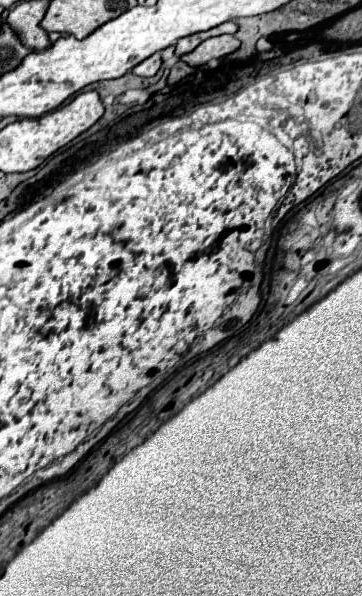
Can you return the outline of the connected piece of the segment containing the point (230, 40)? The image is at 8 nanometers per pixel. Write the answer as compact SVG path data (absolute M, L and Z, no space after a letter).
M223 34L223 36L217 36L217 38L209 38L205 42L201 42L195 52L183 56L181 60L187 62L189 66L193 68L199 68L203 64L207 64L209 60L217 60L217 58L223 58L223 56L229 56L233 54L237 48L239 48L239 40L231 34Z

